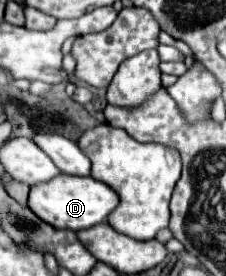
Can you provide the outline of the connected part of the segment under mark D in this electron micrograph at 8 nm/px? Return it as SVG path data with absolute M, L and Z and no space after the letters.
M64 173L54 177L52 181L34 185L28 197L30 209L42 221L50 223L56 229L72 229L72 231L82 231L98 223L104 223L108 215L114 211L114 207L118 207L118 203L120 203L118 193L106 183L96 181L94 177L74 177Z

